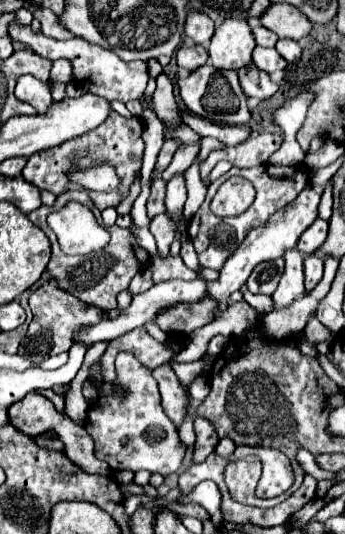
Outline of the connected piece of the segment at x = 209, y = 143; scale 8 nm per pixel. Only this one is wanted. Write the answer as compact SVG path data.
M205 137L203 141L201 141L201 149L199 149L199 161L203 163L205 159L207 159L207 155L209 155L209 151L211 149L215 149L215 147L223 147L217 139L211 139L211 137Z

